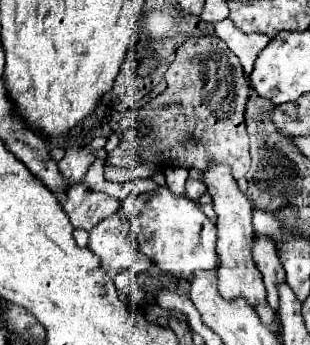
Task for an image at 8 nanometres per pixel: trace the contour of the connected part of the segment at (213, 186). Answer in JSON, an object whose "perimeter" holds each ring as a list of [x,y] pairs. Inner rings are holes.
{"perimeter":[[[216,163],[210,169],[202,171],[202,181],[206,183],[206,189],[208,189],[212,203],[214,203],[214,211],[218,215],[216,251],[220,257],[220,263],[218,263],[218,279],[220,279],[218,289],[220,289],[220,293],[226,299],[244,297],[252,307],[266,303],[262,273],[258,271],[254,257],[252,257],[254,229],[252,229],[252,205],[250,205],[248,197],[238,189],[236,179],[232,177],[232,171],[226,163]]]}

